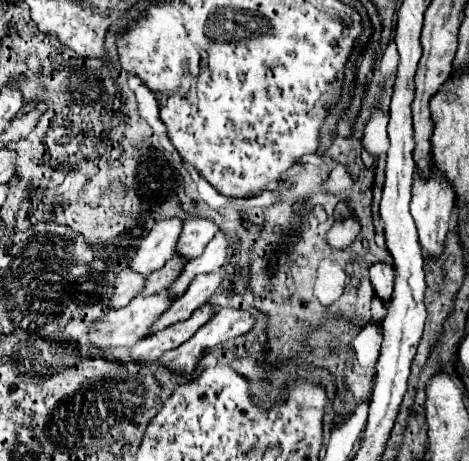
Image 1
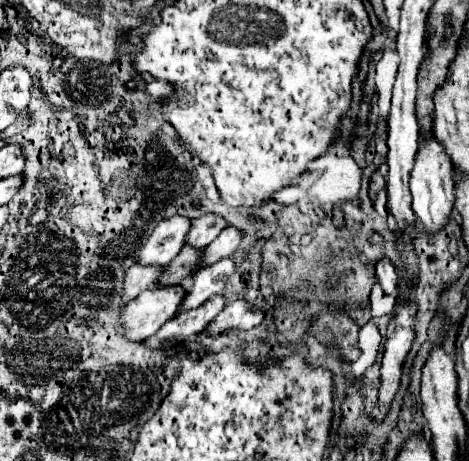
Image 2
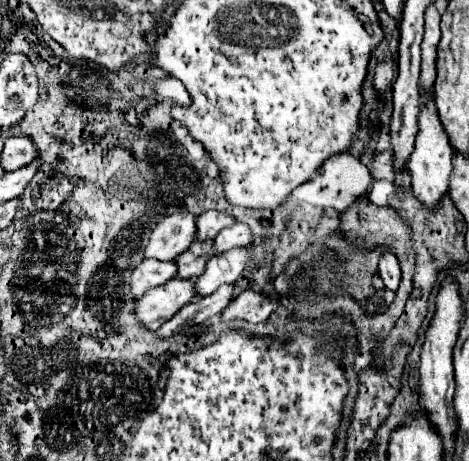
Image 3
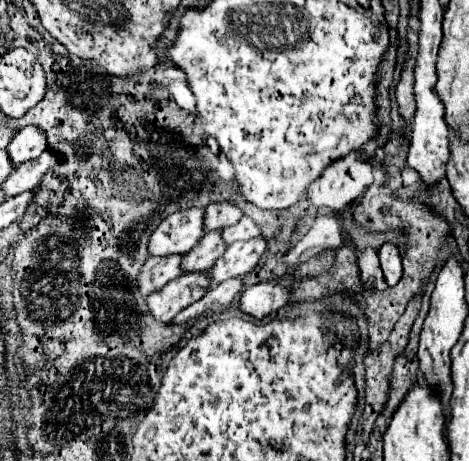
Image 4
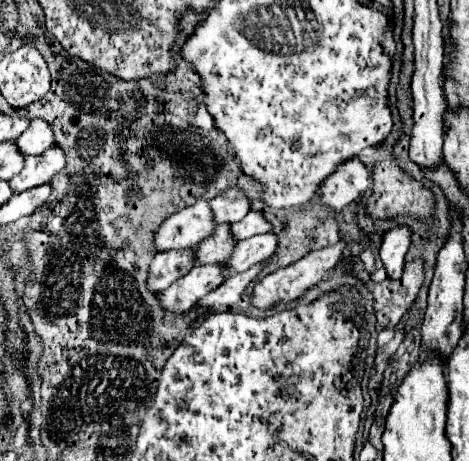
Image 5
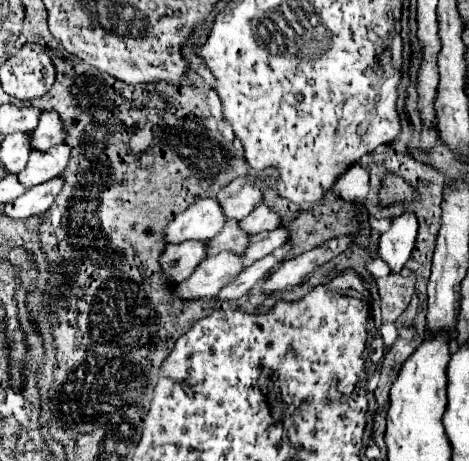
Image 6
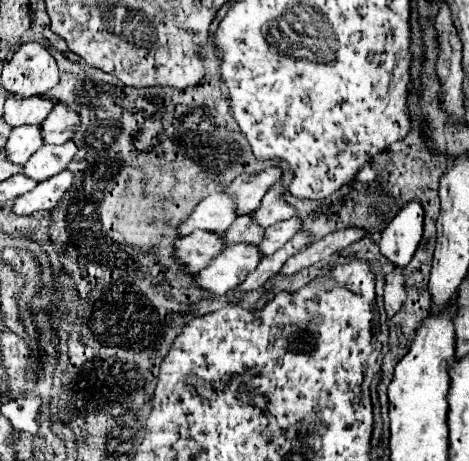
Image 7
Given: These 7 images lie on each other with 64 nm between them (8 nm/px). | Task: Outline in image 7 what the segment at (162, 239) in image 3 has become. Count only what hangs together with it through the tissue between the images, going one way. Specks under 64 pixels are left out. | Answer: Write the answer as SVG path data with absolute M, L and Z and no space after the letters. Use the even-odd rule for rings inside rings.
M216 192L206 196L196 208L194 212L178 224L178 236L184 238L188 234L192 234L194 230L204 230L204 232L216 232L222 234L234 220L236 220L236 202L224 194L224 192Z

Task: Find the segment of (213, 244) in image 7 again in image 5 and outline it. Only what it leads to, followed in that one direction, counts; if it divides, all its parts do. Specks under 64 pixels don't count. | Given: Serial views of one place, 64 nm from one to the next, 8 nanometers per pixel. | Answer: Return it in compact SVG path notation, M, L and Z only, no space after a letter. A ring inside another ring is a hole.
M168 250L154 256L154 260L148 266L148 292L156 294L168 288L174 280L188 274L190 268L196 264L194 250Z

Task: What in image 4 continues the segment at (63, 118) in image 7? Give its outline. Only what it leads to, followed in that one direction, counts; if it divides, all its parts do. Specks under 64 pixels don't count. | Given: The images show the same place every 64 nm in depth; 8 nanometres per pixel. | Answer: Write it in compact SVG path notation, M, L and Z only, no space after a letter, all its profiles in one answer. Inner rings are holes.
M26 126L12 136L6 152L12 160L12 164L22 164L28 160L38 158L46 150L46 136L34 126Z

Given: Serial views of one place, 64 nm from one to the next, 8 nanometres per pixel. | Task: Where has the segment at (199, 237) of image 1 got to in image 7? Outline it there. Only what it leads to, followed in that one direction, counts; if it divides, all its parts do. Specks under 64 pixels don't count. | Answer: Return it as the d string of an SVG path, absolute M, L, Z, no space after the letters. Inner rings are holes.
M268 168L260 174L242 174L224 190L236 200L238 214L252 214L272 184L280 180L280 168Z

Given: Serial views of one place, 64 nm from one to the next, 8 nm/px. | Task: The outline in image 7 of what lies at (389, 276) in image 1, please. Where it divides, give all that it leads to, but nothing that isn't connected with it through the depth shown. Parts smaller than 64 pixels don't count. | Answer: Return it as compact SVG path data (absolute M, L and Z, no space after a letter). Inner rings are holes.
M410 202L396 214L396 218L386 226L386 230L382 230L380 252L394 266L406 266L412 260L422 238L422 220L422 206L418 202Z

